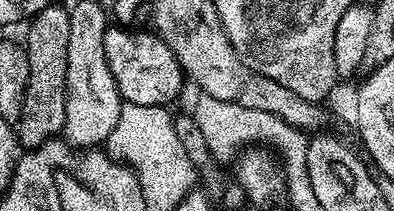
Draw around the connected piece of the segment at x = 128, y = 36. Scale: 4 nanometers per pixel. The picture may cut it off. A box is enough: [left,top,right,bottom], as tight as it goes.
[104,24,186,107]

